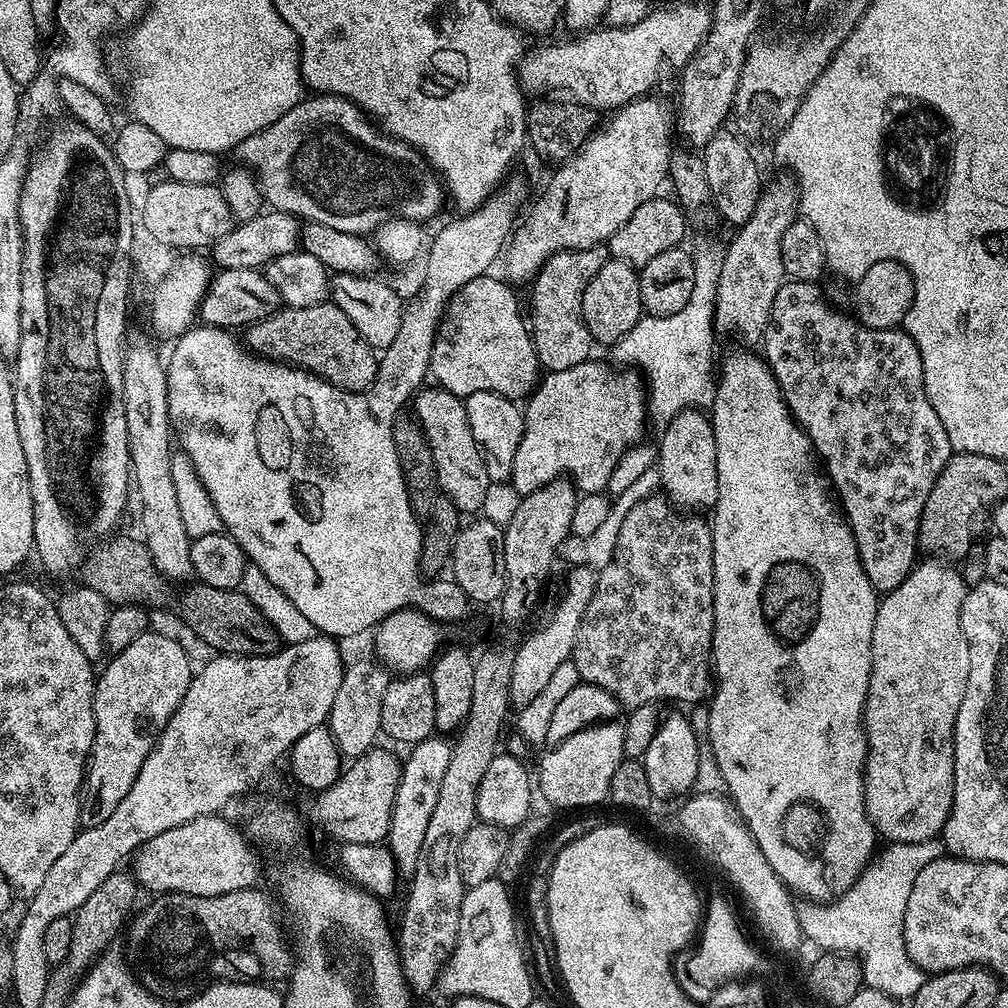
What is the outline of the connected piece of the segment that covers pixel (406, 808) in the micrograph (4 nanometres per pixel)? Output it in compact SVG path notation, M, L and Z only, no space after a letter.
M429 738L421 744L411 745L412 752L403 761L398 782L398 794L394 798L390 830L386 841L392 852L396 867L401 873L411 874L418 866L418 854L422 854L422 841L426 839L426 825L430 823L430 814L434 811L434 802L438 802L438 786L450 766L452 744L444 738Z

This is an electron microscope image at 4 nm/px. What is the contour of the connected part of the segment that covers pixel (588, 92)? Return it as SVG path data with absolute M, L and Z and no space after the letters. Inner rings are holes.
M676 4L673 8L656 7L640 22L625 28L600 26L595 30L585 31L577 40L568 40L565 44L548 44L545 48L536 48L523 57L519 65L520 80L528 92L536 94L560 94L564 92L575 103L584 104L588 108L619 110L634 100L647 97L648 92L656 84L656 75L660 72L664 60L673 64L676 70L684 67L689 59L699 50L701 42L708 32L710 12L700 4Z

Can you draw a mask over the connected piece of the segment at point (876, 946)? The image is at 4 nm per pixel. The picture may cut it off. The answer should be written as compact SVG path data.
M859 876L856 883L844 893L843 896L825 903L823 906L816 906L812 913L801 919L800 931L805 937L808 936L816 944L821 944L821 949L837 954L857 954L864 970L863 983L874 991L884 992L885 995L895 998L897 1001L907 1001L922 987L926 979L926 973L910 959L906 954L906 942L904 941L904 919L906 914L886 916L884 912L874 910L874 904L880 902L874 892L866 886L866 878Z

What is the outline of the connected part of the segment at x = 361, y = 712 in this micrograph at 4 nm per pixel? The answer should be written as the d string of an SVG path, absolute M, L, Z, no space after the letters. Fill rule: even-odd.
M360 660L357 664L349 663L345 667L342 686L338 686L334 706L326 721L327 728L334 734L336 745L348 758L355 758L361 756L363 752L367 752L377 743L376 736L381 735L382 694L386 694L390 676L379 663L369 660Z

